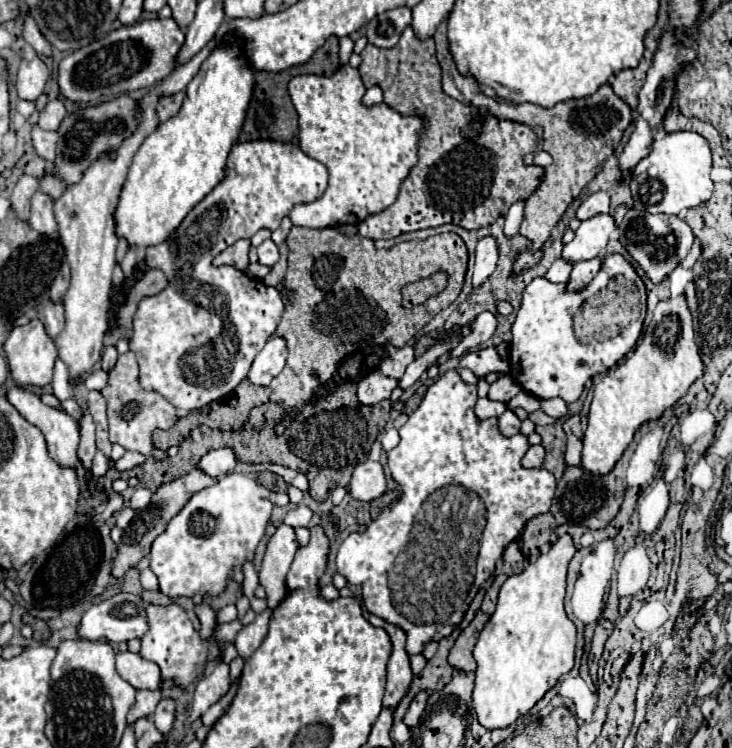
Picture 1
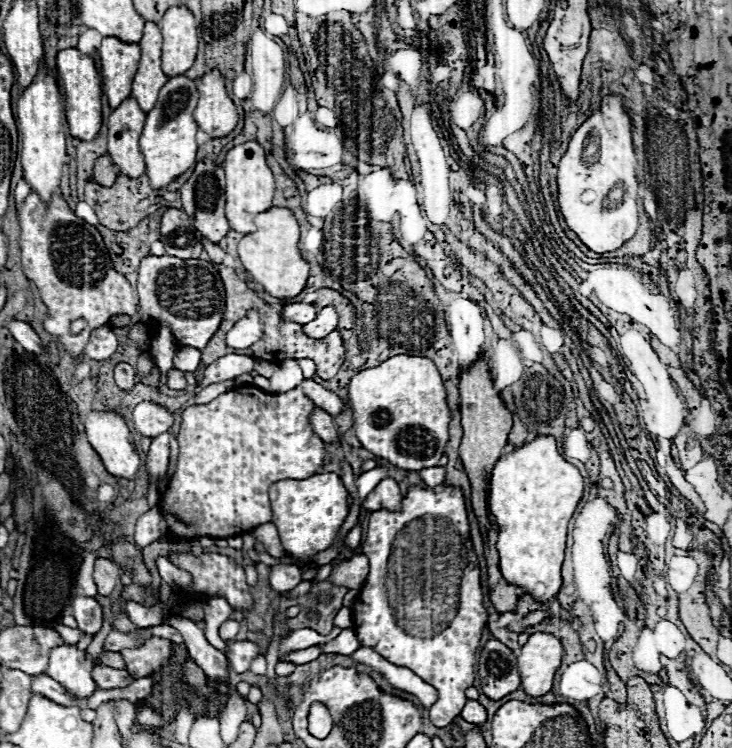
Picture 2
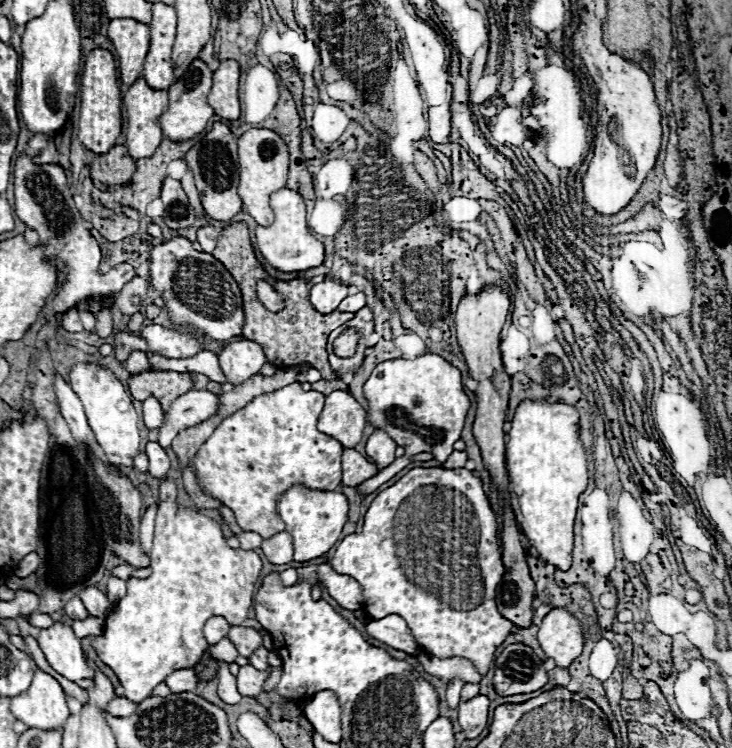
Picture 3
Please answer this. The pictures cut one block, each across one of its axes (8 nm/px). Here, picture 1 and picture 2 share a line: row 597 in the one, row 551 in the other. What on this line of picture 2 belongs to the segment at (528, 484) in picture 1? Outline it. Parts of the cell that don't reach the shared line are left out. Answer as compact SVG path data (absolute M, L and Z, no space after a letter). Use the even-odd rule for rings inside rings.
M410 486L408 494L402 498L400 510L376 510L370 514L368 536L362 552L370 558L370 574L352 606L354 632L362 646L370 646L386 660L414 670L438 690L438 702L430 708L430 720L434 726L444 728L460 714L466 702L464 690L474 682L474 654L488 622L462 488L444 486L436 492L428 486Z

